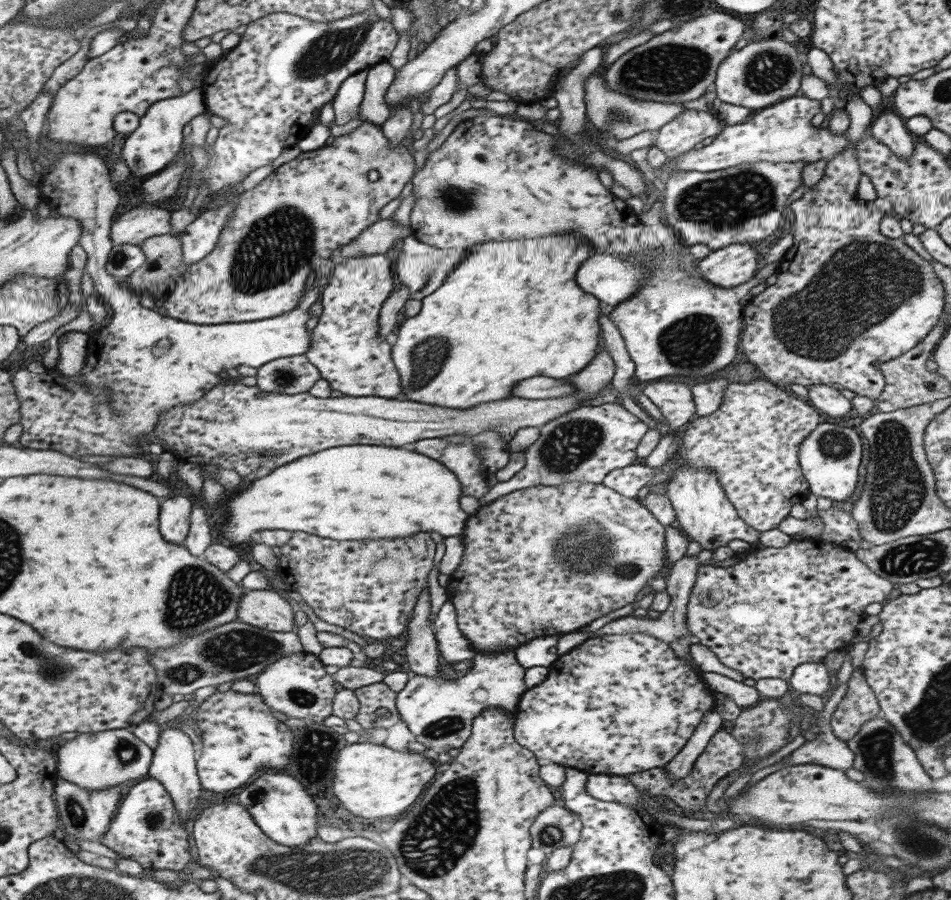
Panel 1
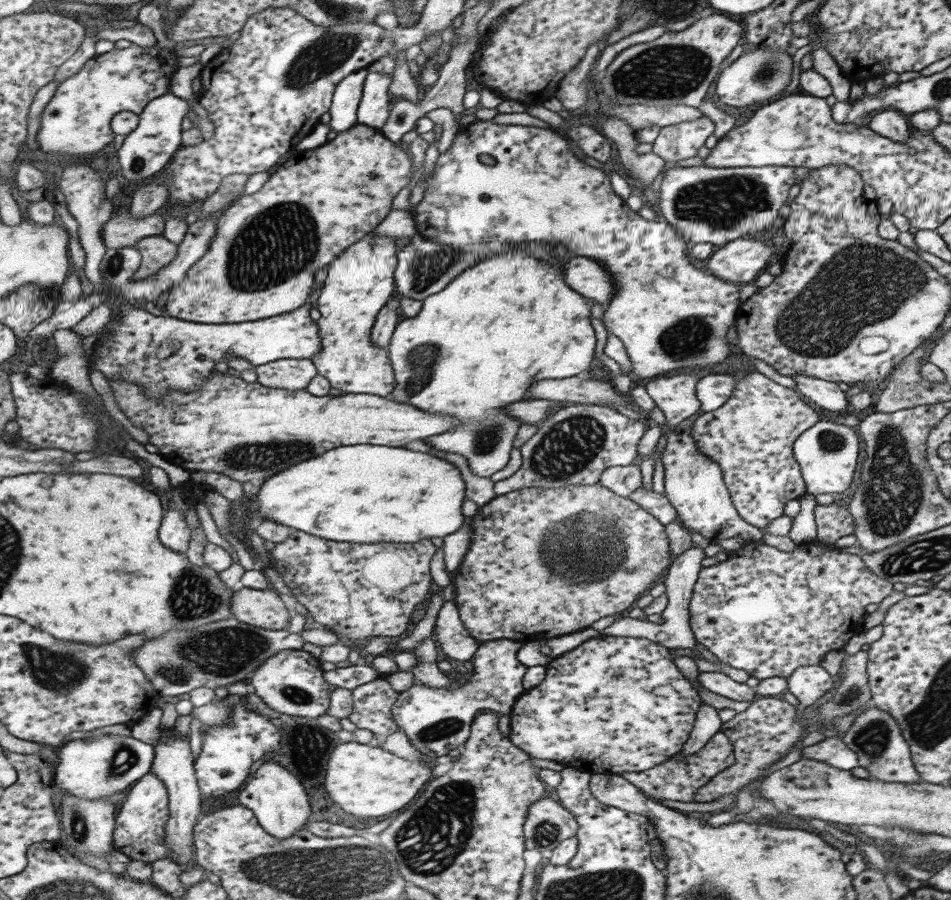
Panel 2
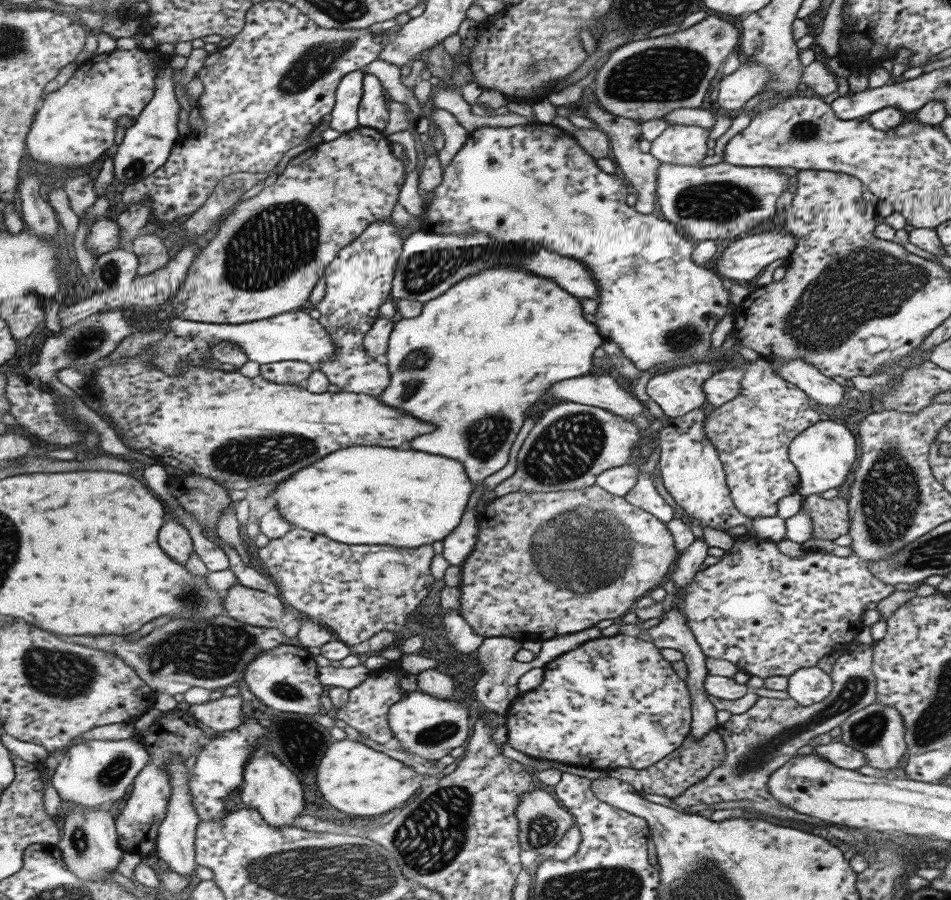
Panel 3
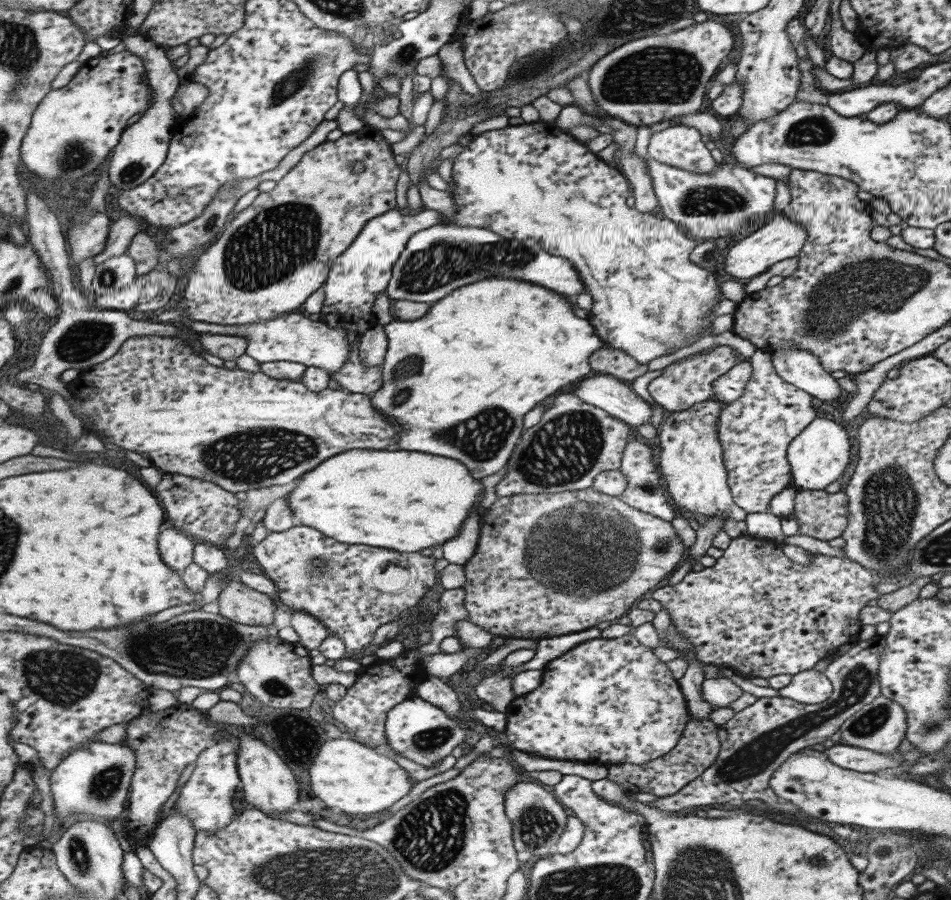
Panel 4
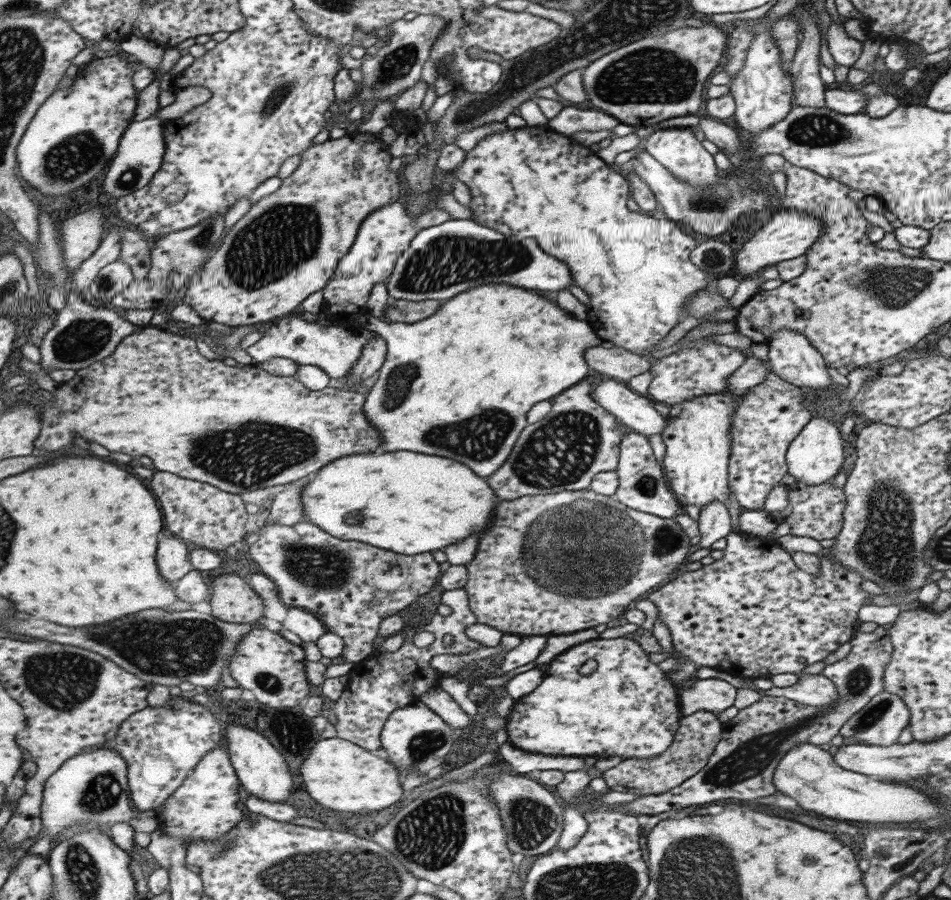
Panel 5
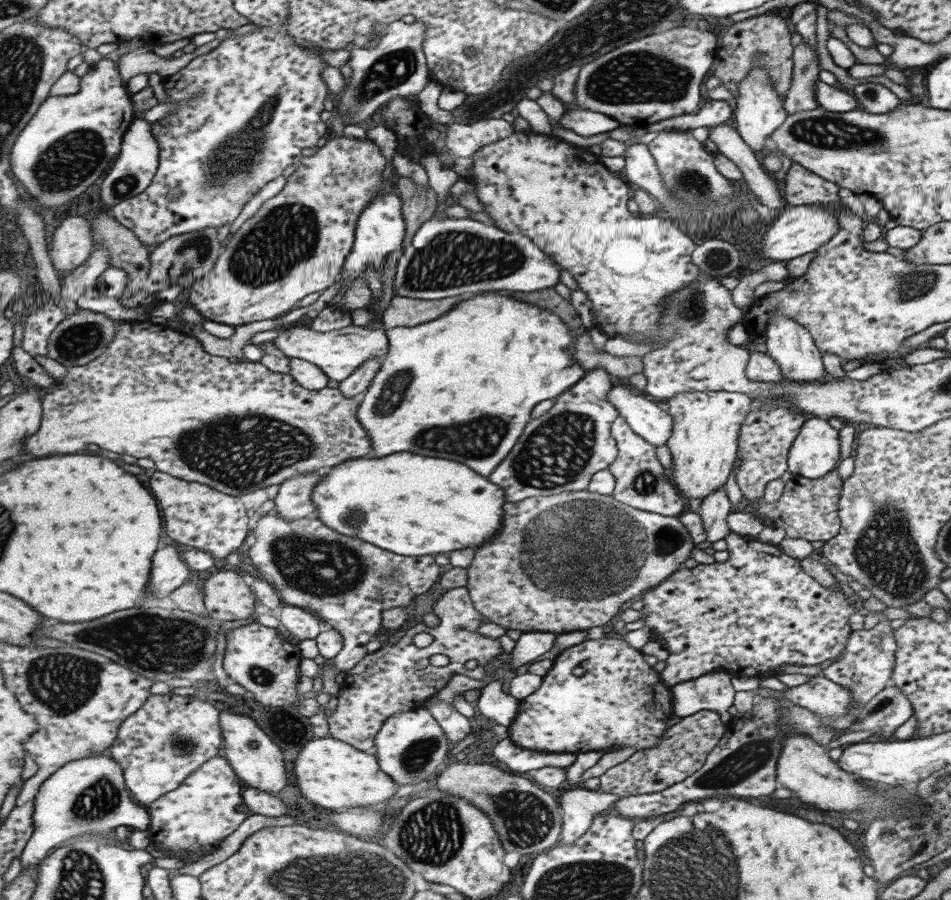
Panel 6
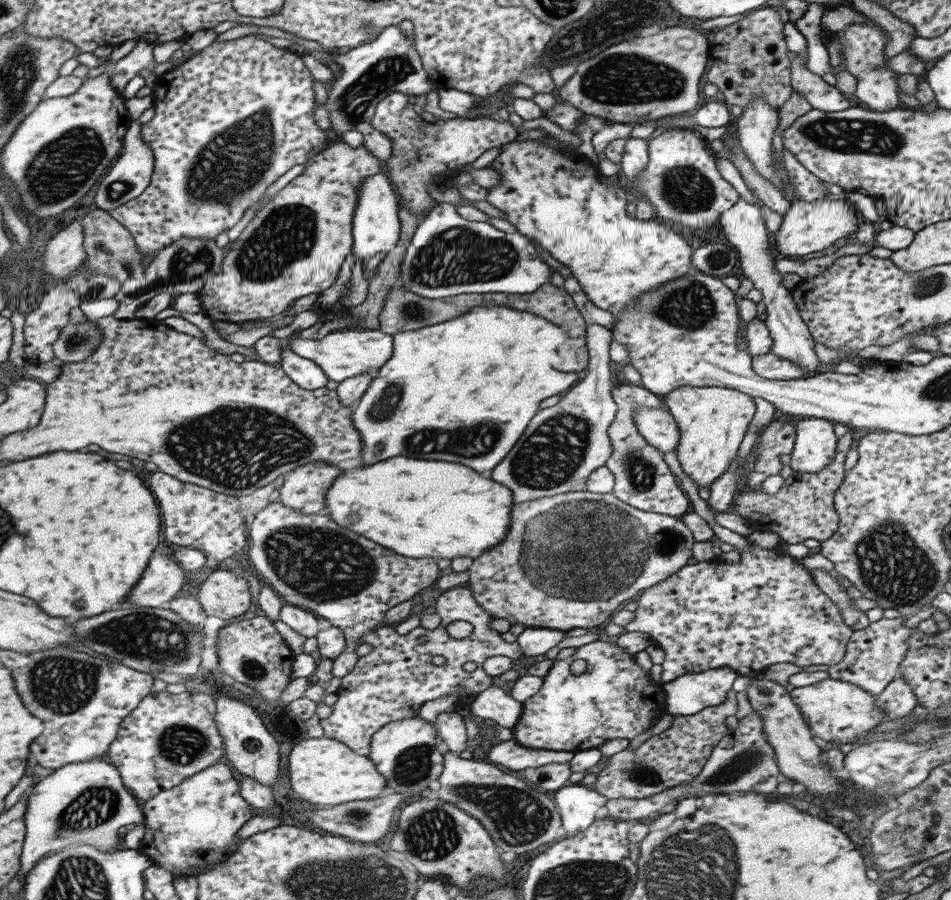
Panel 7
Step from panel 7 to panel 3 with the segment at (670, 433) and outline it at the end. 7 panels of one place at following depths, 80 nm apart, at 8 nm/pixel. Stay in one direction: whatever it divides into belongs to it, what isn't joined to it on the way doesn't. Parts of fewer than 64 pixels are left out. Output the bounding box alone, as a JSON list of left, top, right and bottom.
[544,374,646,421]

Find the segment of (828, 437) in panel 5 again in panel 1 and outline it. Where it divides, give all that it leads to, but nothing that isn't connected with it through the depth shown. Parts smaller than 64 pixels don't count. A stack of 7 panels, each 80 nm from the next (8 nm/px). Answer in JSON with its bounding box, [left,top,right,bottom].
[797,421,861,502]

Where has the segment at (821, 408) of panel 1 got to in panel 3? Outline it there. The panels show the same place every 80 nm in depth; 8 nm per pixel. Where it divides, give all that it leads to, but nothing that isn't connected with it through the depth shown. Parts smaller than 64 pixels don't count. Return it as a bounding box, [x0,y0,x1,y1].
[774,358,846,407]

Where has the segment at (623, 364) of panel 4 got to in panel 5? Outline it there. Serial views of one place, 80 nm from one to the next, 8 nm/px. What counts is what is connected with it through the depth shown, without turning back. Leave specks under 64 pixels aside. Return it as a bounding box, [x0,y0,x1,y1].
[583,346,650,381]

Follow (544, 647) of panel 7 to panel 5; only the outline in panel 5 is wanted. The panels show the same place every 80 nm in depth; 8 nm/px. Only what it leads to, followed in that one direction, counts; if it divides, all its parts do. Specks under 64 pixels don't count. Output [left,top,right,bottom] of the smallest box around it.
[499,635,547,674]

